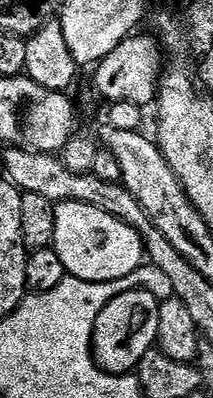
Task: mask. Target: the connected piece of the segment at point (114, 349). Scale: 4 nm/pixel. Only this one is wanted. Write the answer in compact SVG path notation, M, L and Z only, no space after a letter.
M144 287L125 291L114 297L97 315L91 336L91 352L95 354L95 362L106 373L130 374L138 370L145 351L156 348L160 298L154 297L149 290L150 288Z

